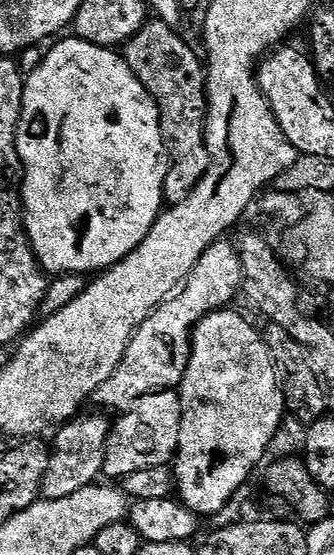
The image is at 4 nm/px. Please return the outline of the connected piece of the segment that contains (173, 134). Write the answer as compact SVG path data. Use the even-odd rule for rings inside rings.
M149 20L122 47L124 62L134 72L134 76L142 80L160 113L162 140L170 163L164 185L164 201L169 207L178 205L186 200L186 196L190 196L190 192L194 192L198 180L202 180L210 163L206 148L206 66L201 55L196 55L188 47L187 40L176 29L175 25Z

